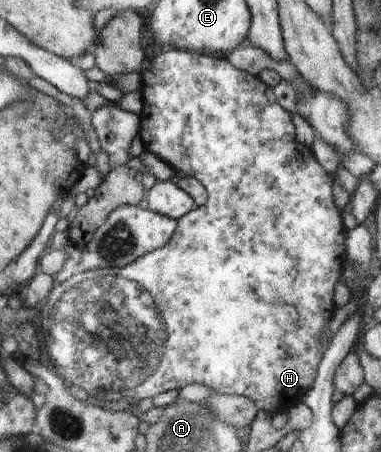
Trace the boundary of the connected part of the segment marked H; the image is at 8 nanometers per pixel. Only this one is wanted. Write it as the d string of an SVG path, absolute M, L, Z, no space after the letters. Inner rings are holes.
M169 49L153 60L146 70L140 71L141 81L143 81L142 110L138 115L140 138L145 148L168 163L175 173L181 171L181 173L193 175L207 189L209 199L203 207L194 208L177 220L174 234L167 245L135 259L134 263L126 267L113 266L110 272L74 273L51 289L40 311L45 332L44 345L71 383L76 383L86 390L89 396L97 395L101 400L112 402L123 397L135 405L141 399L151 399L159 393L175 391L191 383L199 383L203 387L209 387L216 394L245 395L255 403L258 410L265 411L272 417L279 413L288 413L293 405L302 402L303 396L311 389L315 381L318 365L326 349L323 347L321 337L325 337L325 327L331 321L337 308L333 299L333 287L339 281L339 277L342 277L342 269L346 261L348 230L341 219L341 211L337 209L333 199L334 179L317 162L311 147L297 141L290 113L279 105L273 87L265 84L258 76L237 69L226 57L193 55L180 49Z

